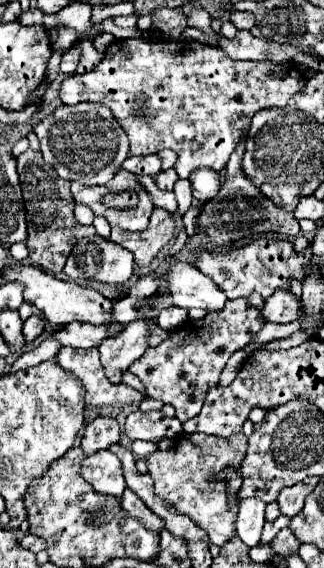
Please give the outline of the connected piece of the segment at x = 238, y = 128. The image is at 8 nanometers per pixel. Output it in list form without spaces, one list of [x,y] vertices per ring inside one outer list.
[[[124,39],[110,45],[100,65],[88,73],[70,75],[60,87],[60,99],[66,105],[80,101],[92,101],[108,105],[120,127],[128,133],[130,155],[158,153],[160,149],[172,149],[178,159],[174,163],[176,173],[186,179],[194,169],[208,167],[222,171],[228,157],[246,135],[252,117],[264,107],[282,107],[288,99],[298,93],[306,77],[294,63],[272,63],[272,61],[234,61],[224,55],[222,49],[202,45],[192,39]]]

